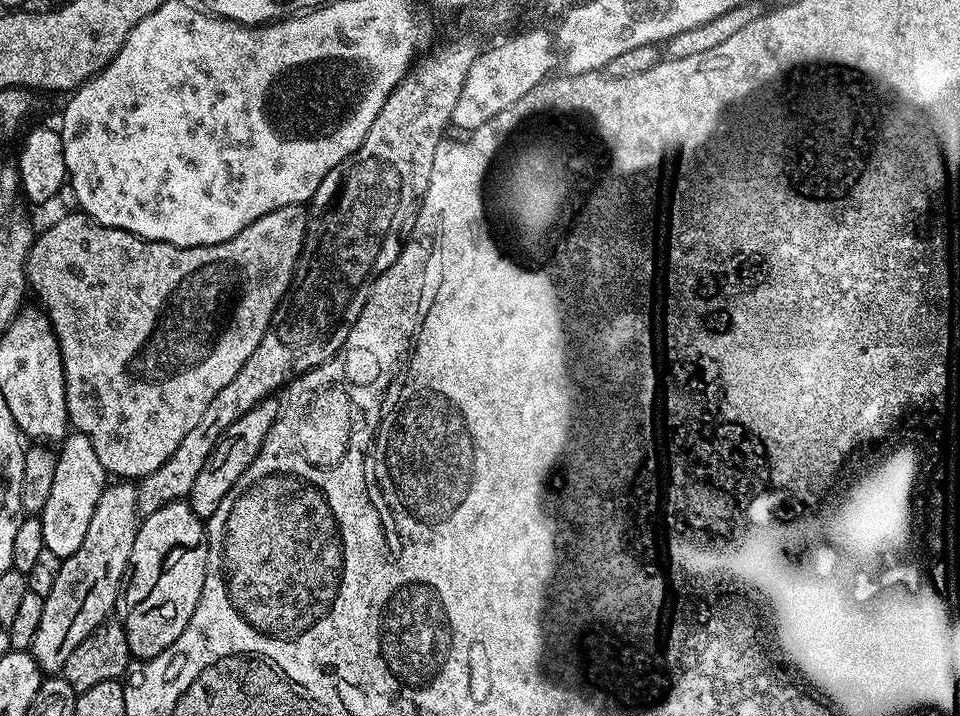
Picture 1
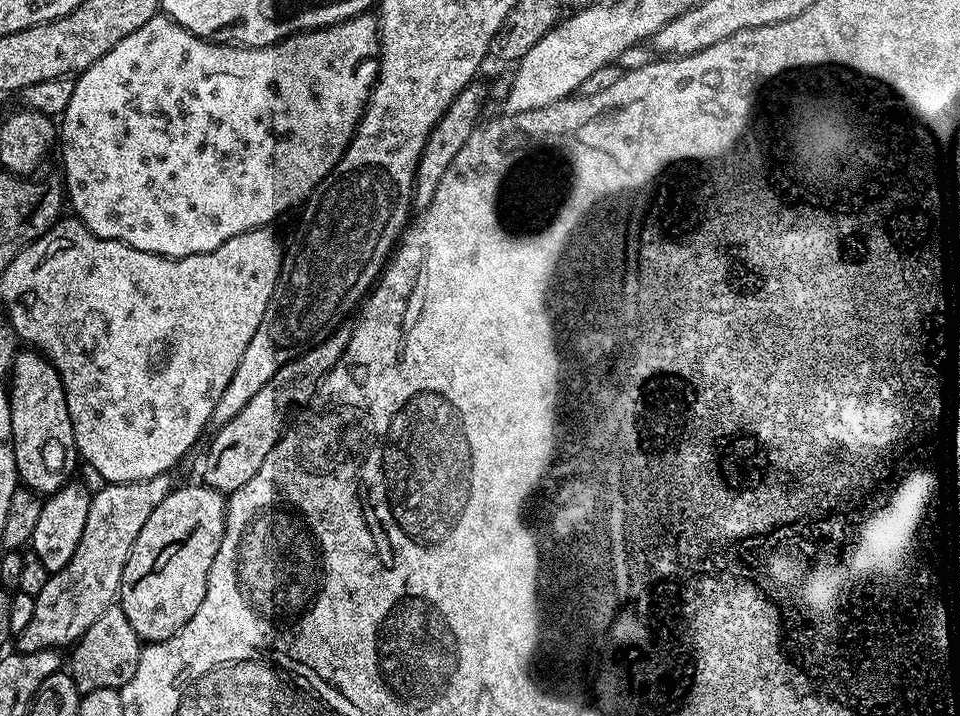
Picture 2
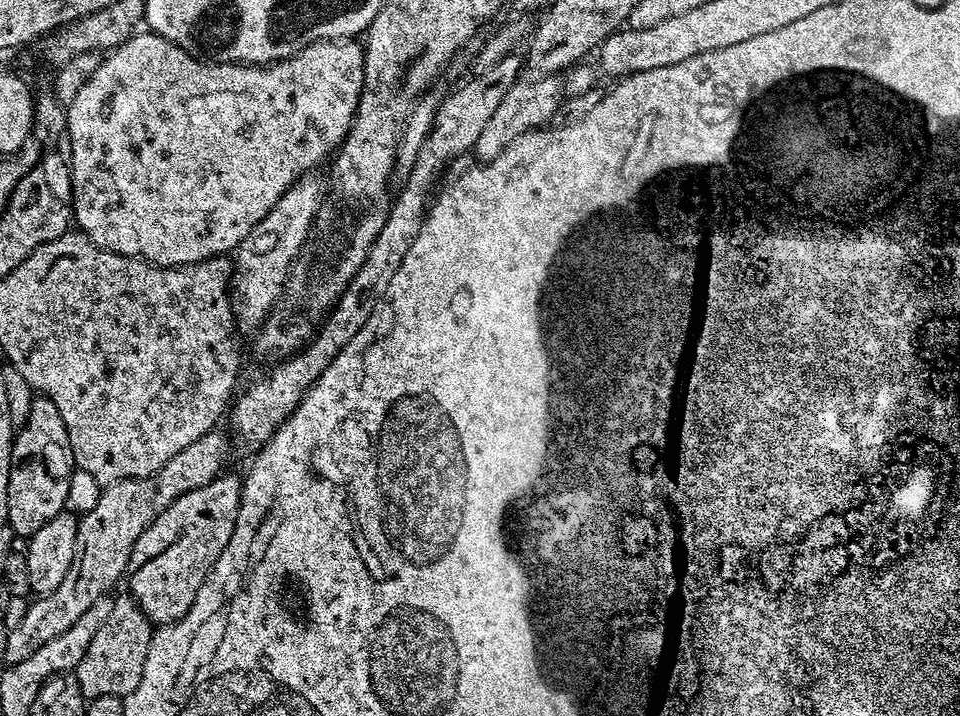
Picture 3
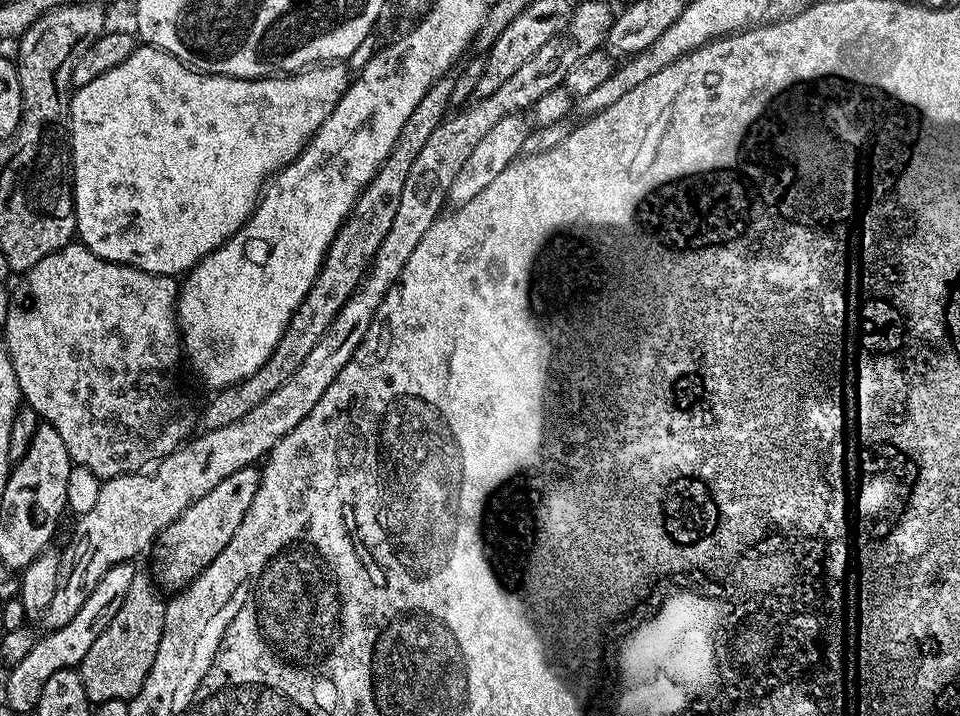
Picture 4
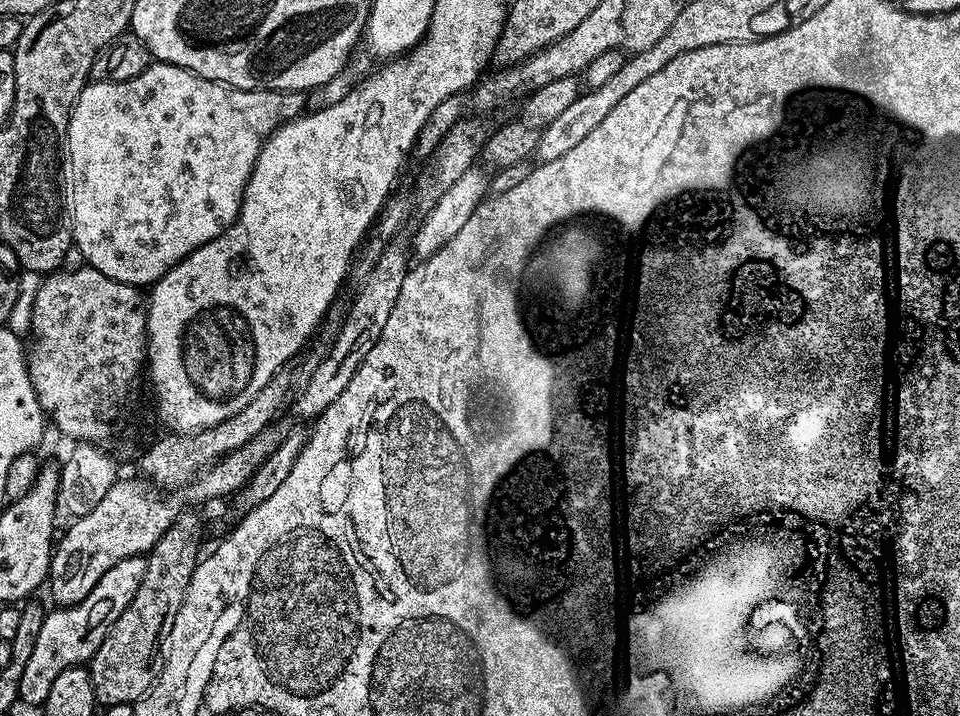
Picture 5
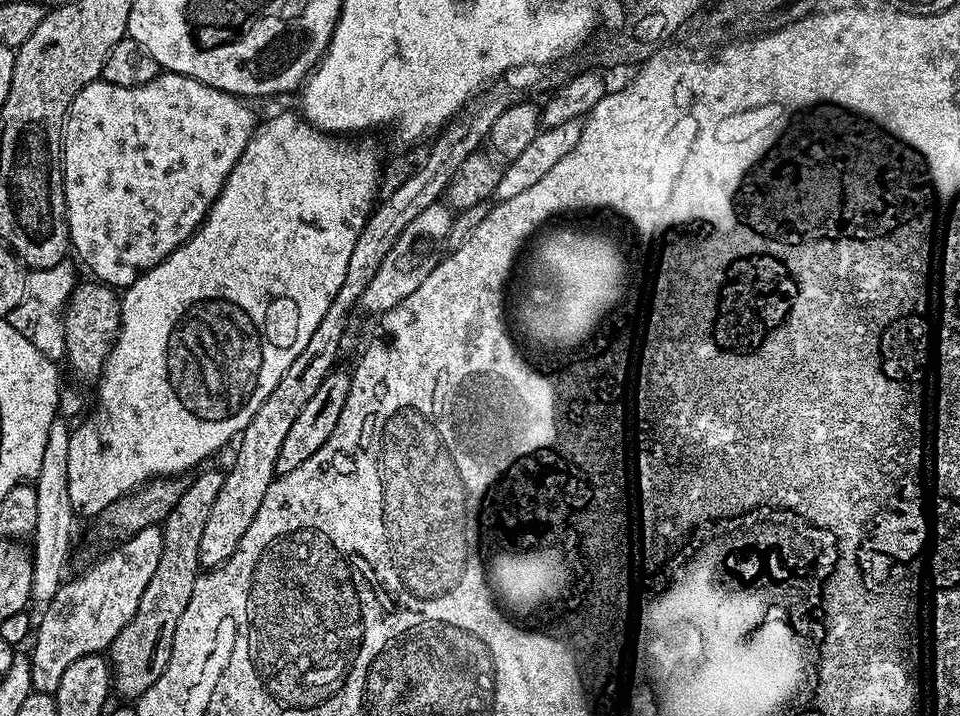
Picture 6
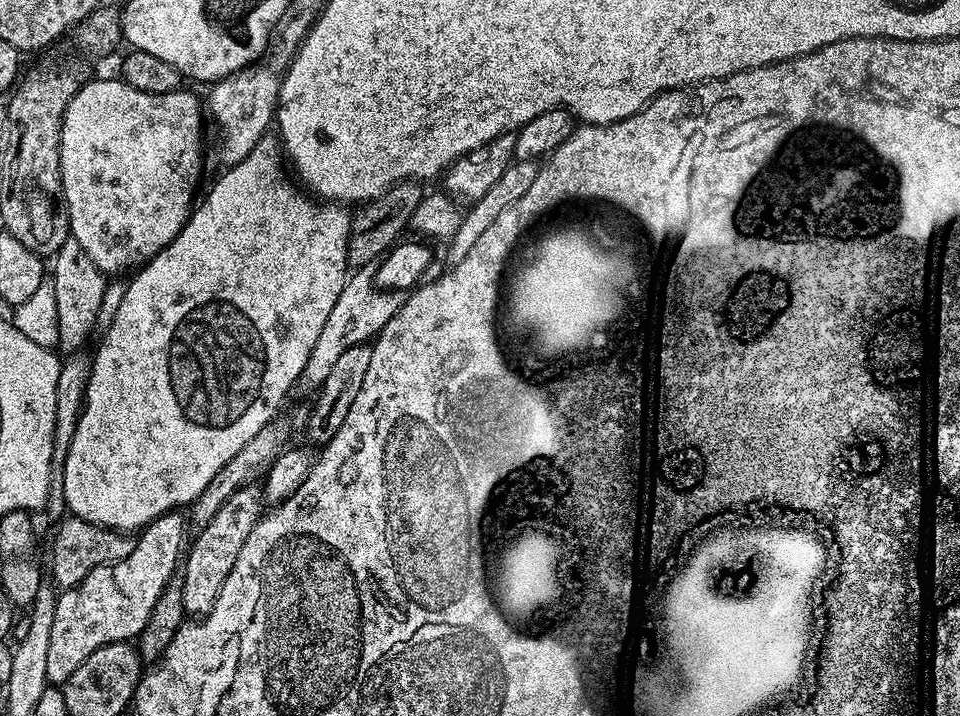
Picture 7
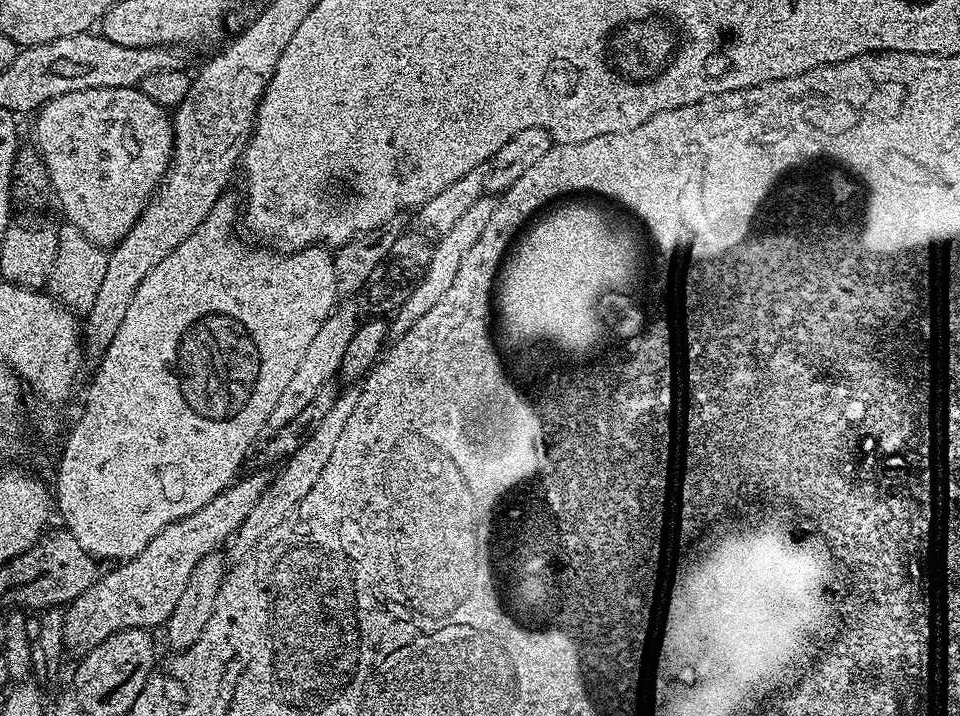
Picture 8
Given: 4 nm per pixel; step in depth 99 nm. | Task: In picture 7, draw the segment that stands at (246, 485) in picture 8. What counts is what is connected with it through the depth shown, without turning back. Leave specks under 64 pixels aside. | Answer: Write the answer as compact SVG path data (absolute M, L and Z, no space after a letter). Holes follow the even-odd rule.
M176 510L165 512L136 536L134 551L126 554L126 558L113 564L100 564L94 570L90 570L90 574L86 574L82 582L78 582L73 588L63 589L57 595L50 646L47 647L46 678L49 685L63 686L70 678L70 674L74 674L74 670L78 670L78 666L82 666L82 662L86 662L86 658L94 654L94 650L107 644L132 642L139 637L146 622L150 622L152 611L164 592L164 587L173 583L175 576L172 575L175 572L177 575L178 565L186 548L184 520L179 516L180 514Z

